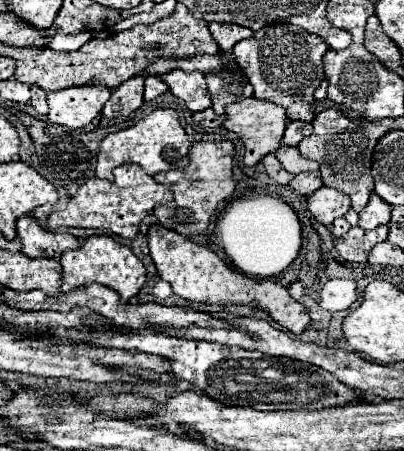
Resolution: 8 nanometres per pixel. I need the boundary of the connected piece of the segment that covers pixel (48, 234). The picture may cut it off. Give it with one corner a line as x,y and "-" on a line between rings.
24,215
16,223
18,239
22,241
22,253
26,257
52,257
60,259
60,255
68,249
78,249
80,243
74,235
66,231
48,231
42,229
34,217

